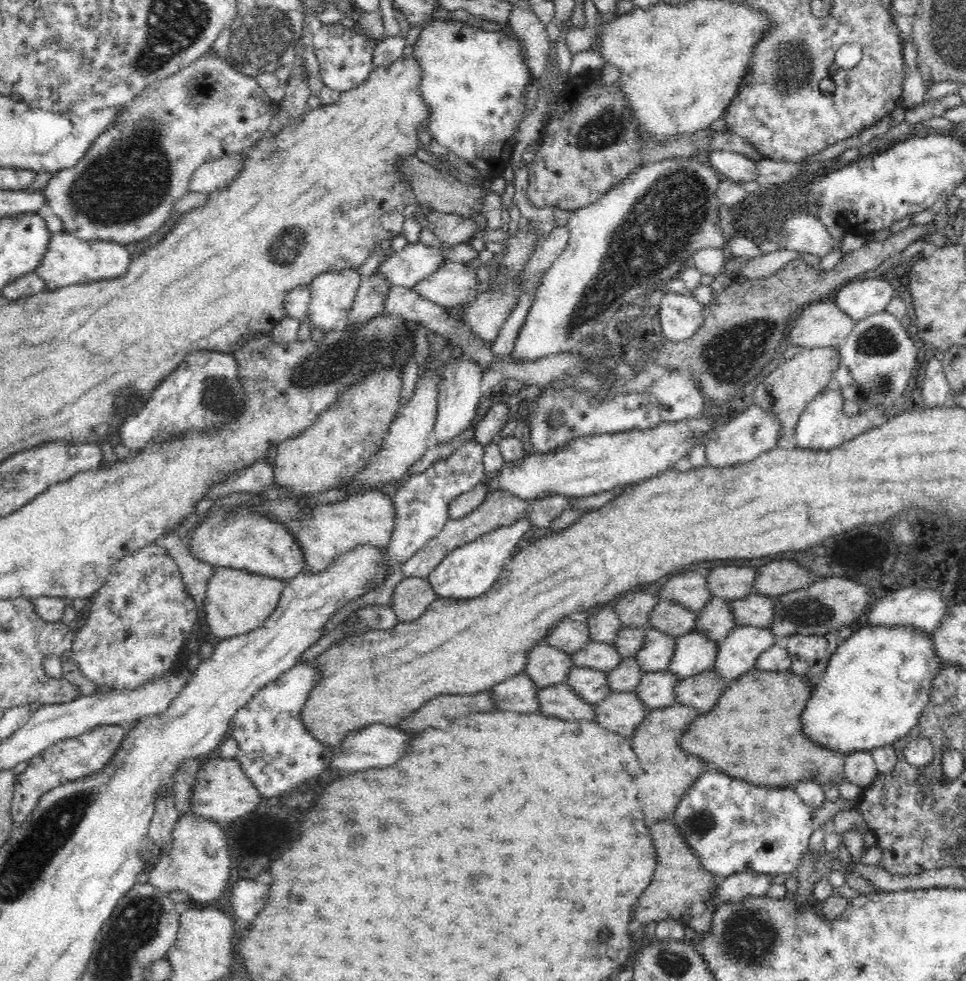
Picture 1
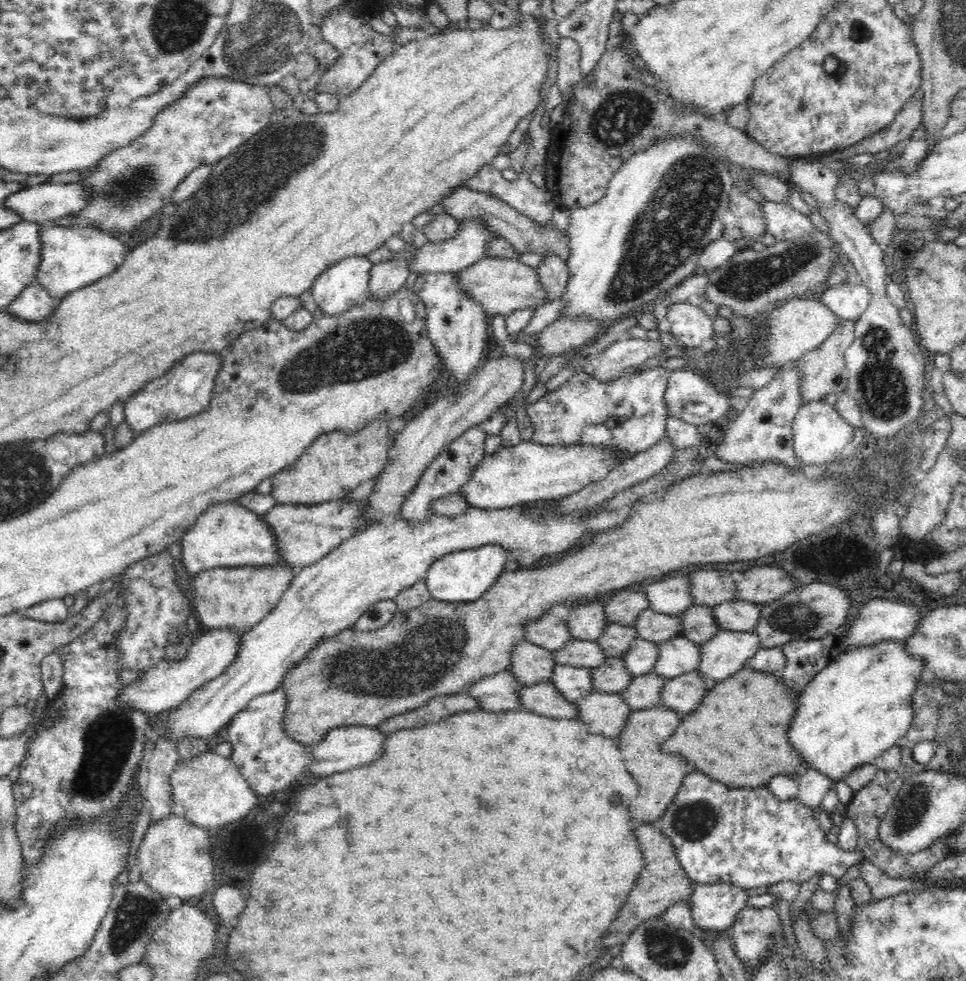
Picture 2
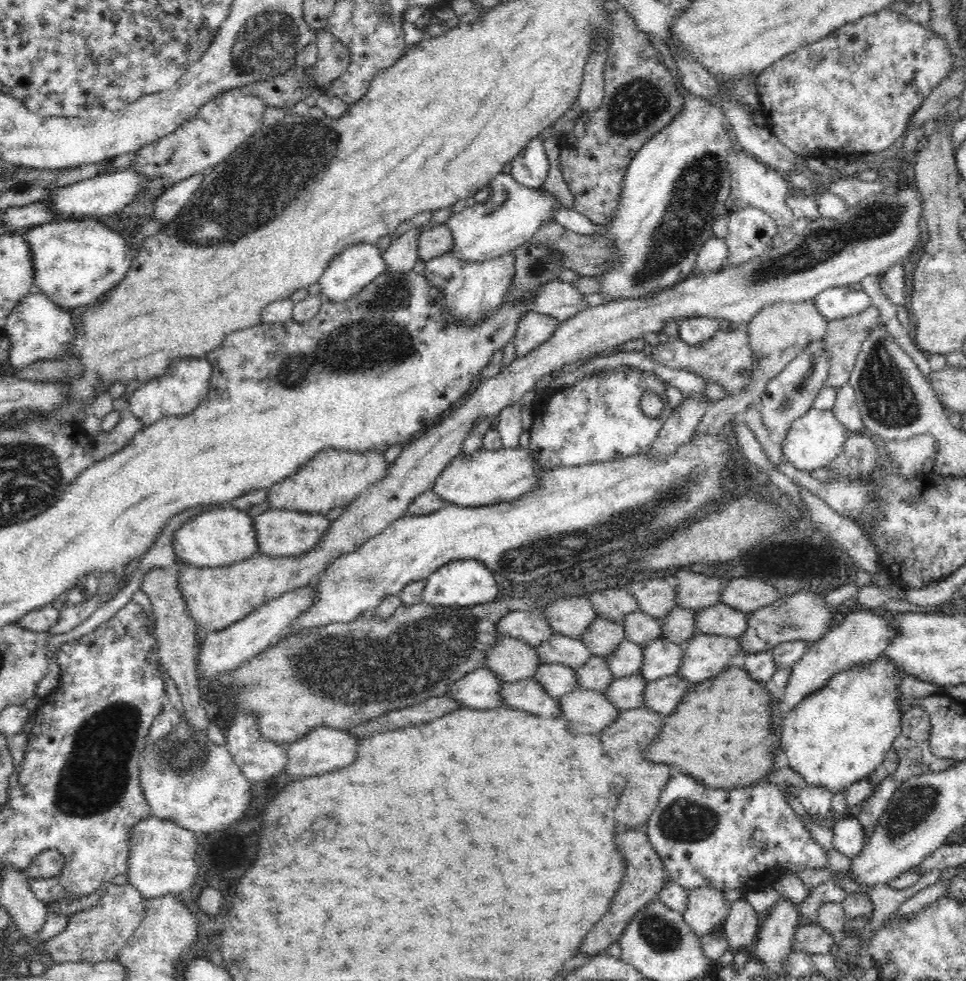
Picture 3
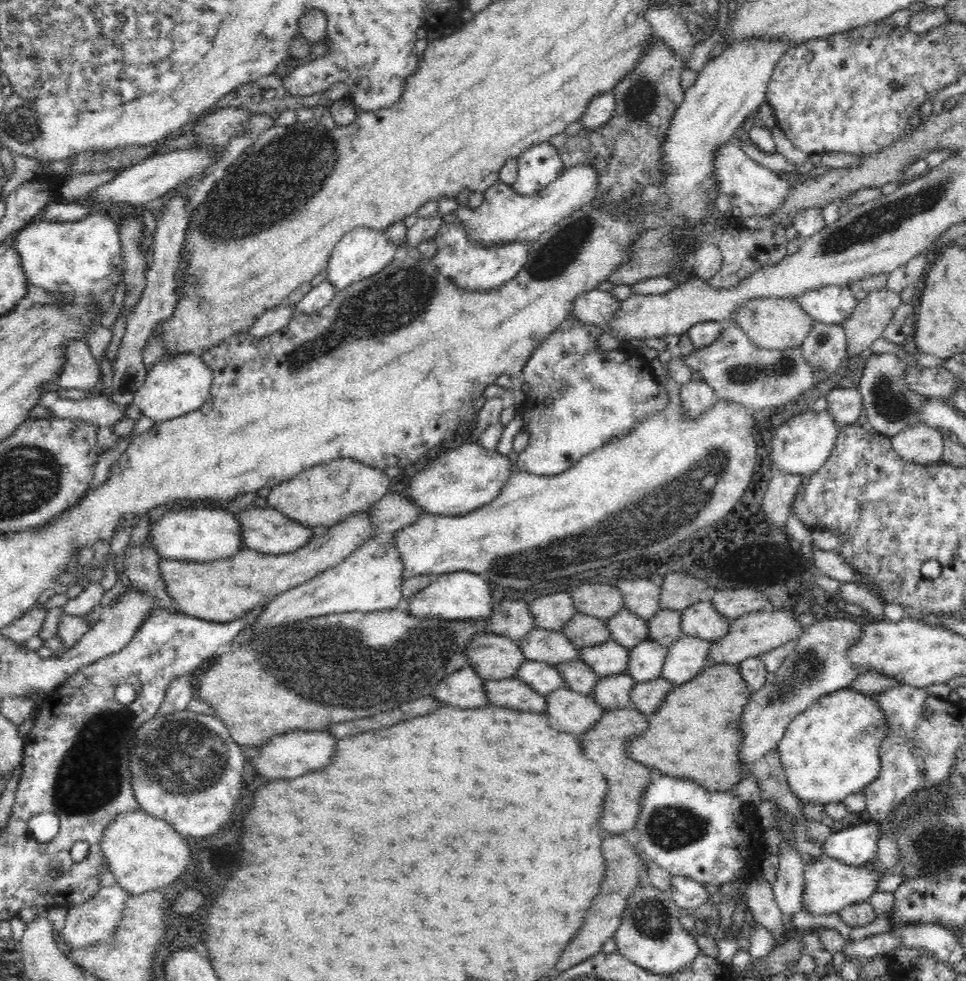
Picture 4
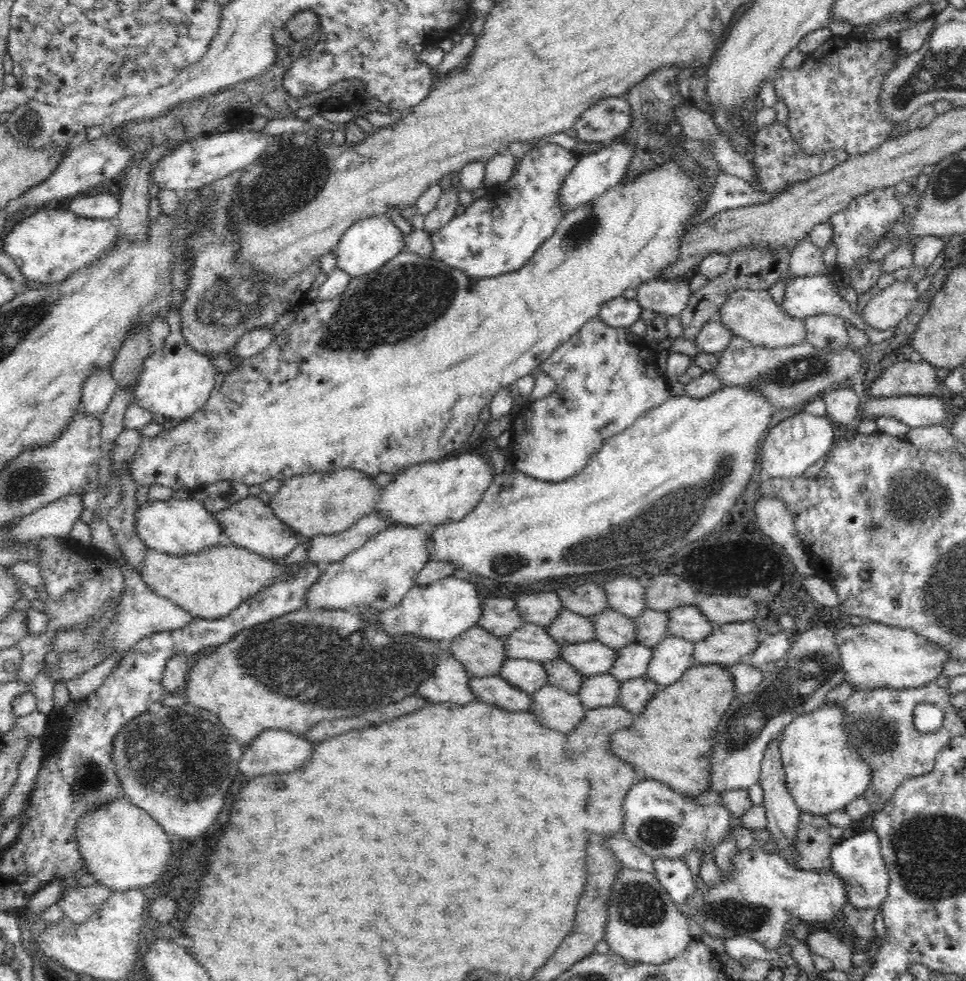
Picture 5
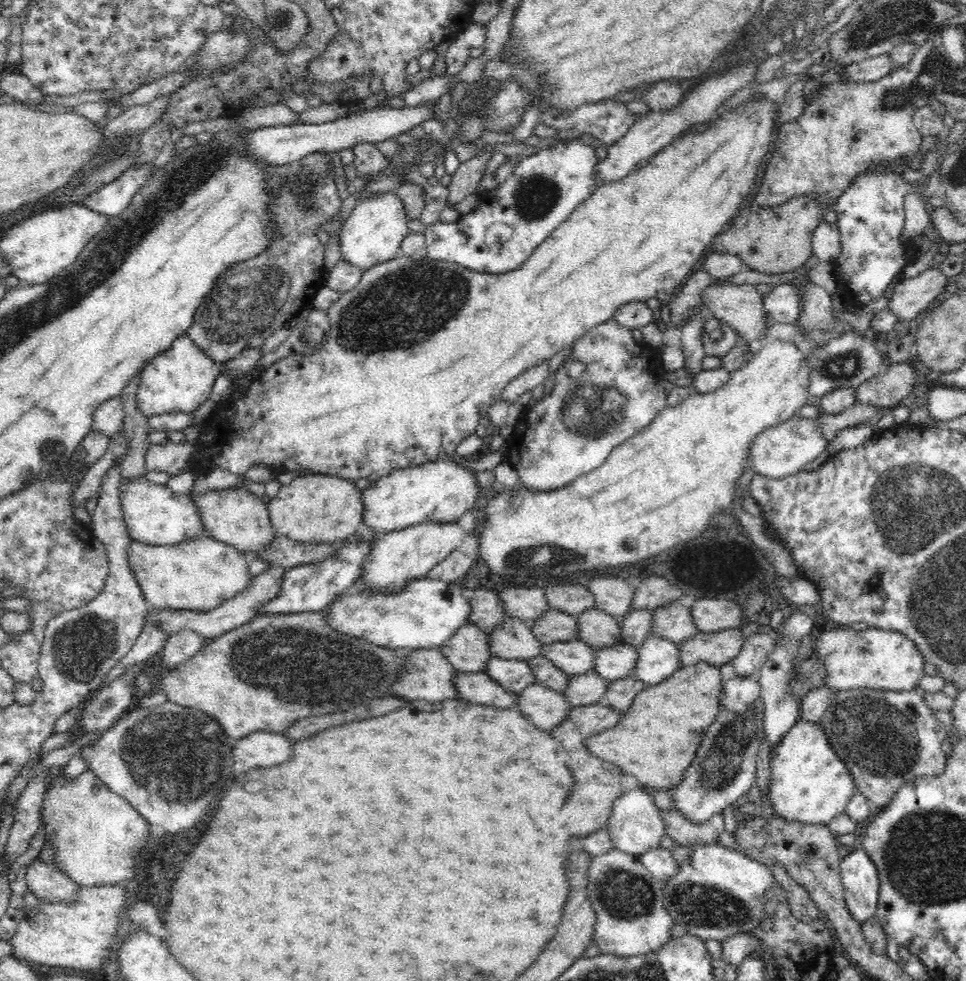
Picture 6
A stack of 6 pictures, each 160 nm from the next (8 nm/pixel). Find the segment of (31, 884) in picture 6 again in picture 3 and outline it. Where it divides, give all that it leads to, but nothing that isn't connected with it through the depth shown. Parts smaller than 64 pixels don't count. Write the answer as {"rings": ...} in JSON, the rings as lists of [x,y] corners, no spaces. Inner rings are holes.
{"rings":[[[112,883],[101,896],[98,904],[72,915],[65,928],[40,946],[46,954],[49,964],[62,962],[104,962],[116,960],[118,952],[126,946],[134,930],[140,926],[146,916],[147,898],[142,896],[134,886]]]}

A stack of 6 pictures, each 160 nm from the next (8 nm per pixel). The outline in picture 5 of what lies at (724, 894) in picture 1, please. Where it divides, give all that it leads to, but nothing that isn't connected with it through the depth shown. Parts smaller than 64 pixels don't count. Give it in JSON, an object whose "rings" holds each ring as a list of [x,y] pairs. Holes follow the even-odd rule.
{"rings":[[[654,858],[655,875],[676,905],[681,906],[696,890],[696,882],[683,860]]]}

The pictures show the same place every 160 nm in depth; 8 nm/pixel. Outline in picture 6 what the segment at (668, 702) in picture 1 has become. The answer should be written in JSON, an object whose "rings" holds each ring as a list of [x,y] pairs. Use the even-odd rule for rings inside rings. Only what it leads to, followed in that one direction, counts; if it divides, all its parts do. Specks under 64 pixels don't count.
{"rings":[[[589,671],[586,674],[570,677],[564,695],[572,707],[596,704],[603,702],[608,684],[609,681],[600,677],[596,671]]]}

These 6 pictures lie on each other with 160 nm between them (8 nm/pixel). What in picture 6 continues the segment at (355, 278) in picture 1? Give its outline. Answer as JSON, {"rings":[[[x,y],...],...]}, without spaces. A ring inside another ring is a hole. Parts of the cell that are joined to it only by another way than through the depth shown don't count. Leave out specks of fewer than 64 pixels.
{"rings":[[[383,191],[377,197],[362,198],[357,202],[345,223],[342,224],[339,234],[341,242],[339,251],[341,257],[346,262],[363,270],[372,268],[377,264],[385,263],[387,260],[392,260],[400,250],[403,238],[410,232],[406,225],[409,221],[402,201],[397,195],[390,193],[390,191]]]}

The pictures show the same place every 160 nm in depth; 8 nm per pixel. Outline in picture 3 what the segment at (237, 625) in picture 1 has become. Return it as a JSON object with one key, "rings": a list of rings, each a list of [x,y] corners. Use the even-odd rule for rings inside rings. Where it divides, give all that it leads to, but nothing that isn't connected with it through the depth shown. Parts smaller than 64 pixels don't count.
{"rings":[[[914,185],[889,194],[874,193],[847,207],[842,218],[832,220],[820,217],[810,221],[803,233],[788,234],[784,244],[752,260],[688,277],[673,287],[644,298],[604,302],[560,321],[546,342],[524,356],[517,356],[497,375],[483,378],[441,421],[409,440],[397,459],[388,465],[386,476],[370,484],[347,506],[344,513],[332,522],[317,548],[290,557],[259,553],[217,568],[197,568],[185,564],[176,566],[174,573],[178,577],[178,589],[186,601],[186,607],[198,627],[220,630],[246,618],[268,600],[307,586],[326,568],[330,568],[333,560],[362,548],[362,544],[382,534],[394,520],[407,515],[412,501],[432,489],[444,468],[461,454],[462,445],[472,427],[480,424],[486,416],[499,416],[507,406],[521,404],[544,386],[549,373],[564,364],[619,346],[632,338],[643,338],[650,332],[660,334],[668,320],[678,322],[688,317],[708,317],[745,324],[774,302],[807,301],[827,288],[847,287],[866,276],[880,276],[914,250],[920,240],[922,213],[922,199]]]}

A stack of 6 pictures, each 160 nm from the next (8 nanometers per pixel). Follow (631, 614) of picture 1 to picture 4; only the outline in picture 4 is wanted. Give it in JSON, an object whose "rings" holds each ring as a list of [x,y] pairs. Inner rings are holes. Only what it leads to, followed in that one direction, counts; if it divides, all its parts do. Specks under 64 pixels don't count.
{"rings":[[[583,584],[569,592],[577,612],[598,617],[603,621],[624,608],[622,593],[616,585]]]}

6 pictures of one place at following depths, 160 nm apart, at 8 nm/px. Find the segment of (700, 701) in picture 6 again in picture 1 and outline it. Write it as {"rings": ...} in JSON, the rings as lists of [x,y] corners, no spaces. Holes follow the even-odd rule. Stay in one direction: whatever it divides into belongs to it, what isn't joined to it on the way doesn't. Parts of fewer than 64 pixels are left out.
{"rings":[[[790,669],[746,672],[738,680],[729,682],[712,712],[690,724],[688,732],[682,734],[680,746],[690,754],[698,754],[704,762],[718,766],[724,774],[762,787],[786,787],[806,780],[813,780],[822,787],[836,784],[844,771],[845,757],[810,742],[800,722],[800,712],[806,708],[812,688],[805,676]]]}

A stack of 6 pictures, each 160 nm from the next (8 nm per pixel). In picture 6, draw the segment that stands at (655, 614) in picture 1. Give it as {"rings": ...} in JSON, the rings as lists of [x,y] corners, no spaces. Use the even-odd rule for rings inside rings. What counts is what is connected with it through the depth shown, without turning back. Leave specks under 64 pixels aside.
{"rings":[[[596,608],[577,617],[579,639],[595,649],[608,648],[622,642],[622,629],[617,617]]]}

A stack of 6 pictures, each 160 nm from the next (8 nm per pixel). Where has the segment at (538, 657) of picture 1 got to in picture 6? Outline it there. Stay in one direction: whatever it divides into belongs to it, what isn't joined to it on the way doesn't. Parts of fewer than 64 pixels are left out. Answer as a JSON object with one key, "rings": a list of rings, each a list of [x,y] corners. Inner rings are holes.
{"rings":[[[470,622],[462,624],[462,626],[450,636],[450,640],[446,640],[444,646],[440,646],[440,650],[445,659],[450,662],[450,666],[454,667],[454,670],[460,673],[484,672],[486,664],[493,658],[490,645],[488,644],[488,633]]]}

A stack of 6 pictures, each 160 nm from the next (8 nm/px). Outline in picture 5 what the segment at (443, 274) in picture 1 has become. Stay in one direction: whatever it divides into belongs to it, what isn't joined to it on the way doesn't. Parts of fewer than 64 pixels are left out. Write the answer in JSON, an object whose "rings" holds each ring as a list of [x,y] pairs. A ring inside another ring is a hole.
{"rings":[[[620,295],[615,299],[608,300],[600,308],[597,317],[612,328],[626,328],[634,324],[642,316],[642,309],[636,299],[626,299]]]}

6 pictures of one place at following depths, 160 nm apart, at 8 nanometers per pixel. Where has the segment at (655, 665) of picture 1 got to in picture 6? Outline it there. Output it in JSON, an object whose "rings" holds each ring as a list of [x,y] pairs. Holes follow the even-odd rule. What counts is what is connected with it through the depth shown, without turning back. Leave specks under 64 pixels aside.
{"rings":[[[579,638],[544,644],[542,649],[541,655],[552,661],[560,671],[570,677],[594,671],[596,649]]]}

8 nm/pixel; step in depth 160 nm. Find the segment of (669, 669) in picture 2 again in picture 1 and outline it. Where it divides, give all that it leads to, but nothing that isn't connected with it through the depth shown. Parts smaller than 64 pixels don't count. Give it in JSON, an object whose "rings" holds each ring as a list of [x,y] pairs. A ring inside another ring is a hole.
{"rings":[[[694,630],[676,638],[674,657],[668,666],[680,680],[714,669],[718,643]]]}

